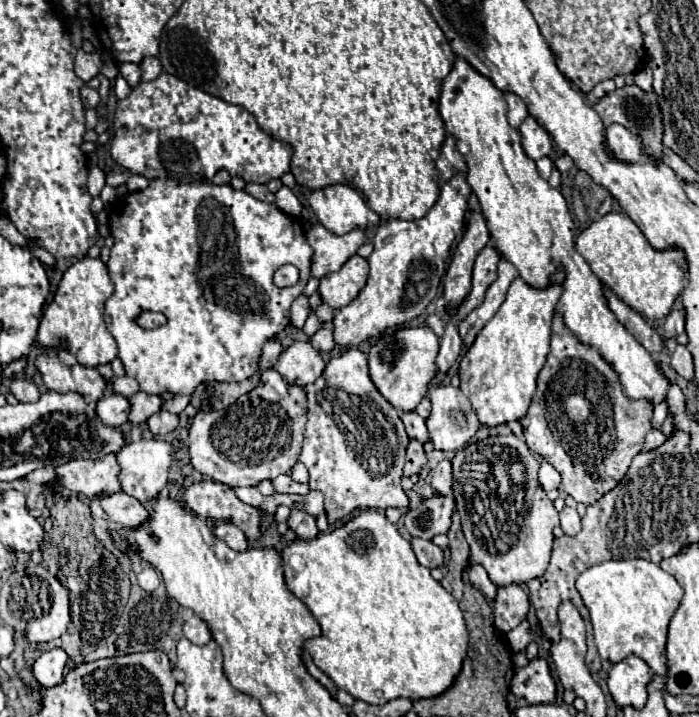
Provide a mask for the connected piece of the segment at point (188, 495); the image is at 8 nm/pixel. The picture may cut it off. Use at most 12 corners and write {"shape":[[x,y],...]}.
{"shape":[[216,481],[190,485],[182,505],[204,519],[238,525],[248,541],[262,535],[264,511]]}

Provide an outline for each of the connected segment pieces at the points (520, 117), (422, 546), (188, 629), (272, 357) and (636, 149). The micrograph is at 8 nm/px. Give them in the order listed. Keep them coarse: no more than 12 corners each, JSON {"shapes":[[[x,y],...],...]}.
{"shapes":[[[506,93],[508,123],[520,127],[528,117],[526,103],[514,93]],[[412,539],[420,565],[442,567],[442,549],[426,539]],[[194,615],[184,623],[184,637],[196,645],[212,639],[210,627]],[[270,339],[262,349],[260,369],[270,369],[282,353],[282,345]],[[622,125],[606,129],[604,147],[622,163],[642,159],[640,141]]]}

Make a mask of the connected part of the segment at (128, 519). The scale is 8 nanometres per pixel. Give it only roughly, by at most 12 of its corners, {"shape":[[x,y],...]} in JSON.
{"shape":[[124,491],[100,493],[108,519],[136,529],[150,519],[148,509]]}

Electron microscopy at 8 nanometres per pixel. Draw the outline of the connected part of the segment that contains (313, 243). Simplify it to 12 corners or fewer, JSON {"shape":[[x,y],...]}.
{"shape":[[320,223],[306,233],[310,275],[338,271],[366,241],[354,229],[334,235]]}

